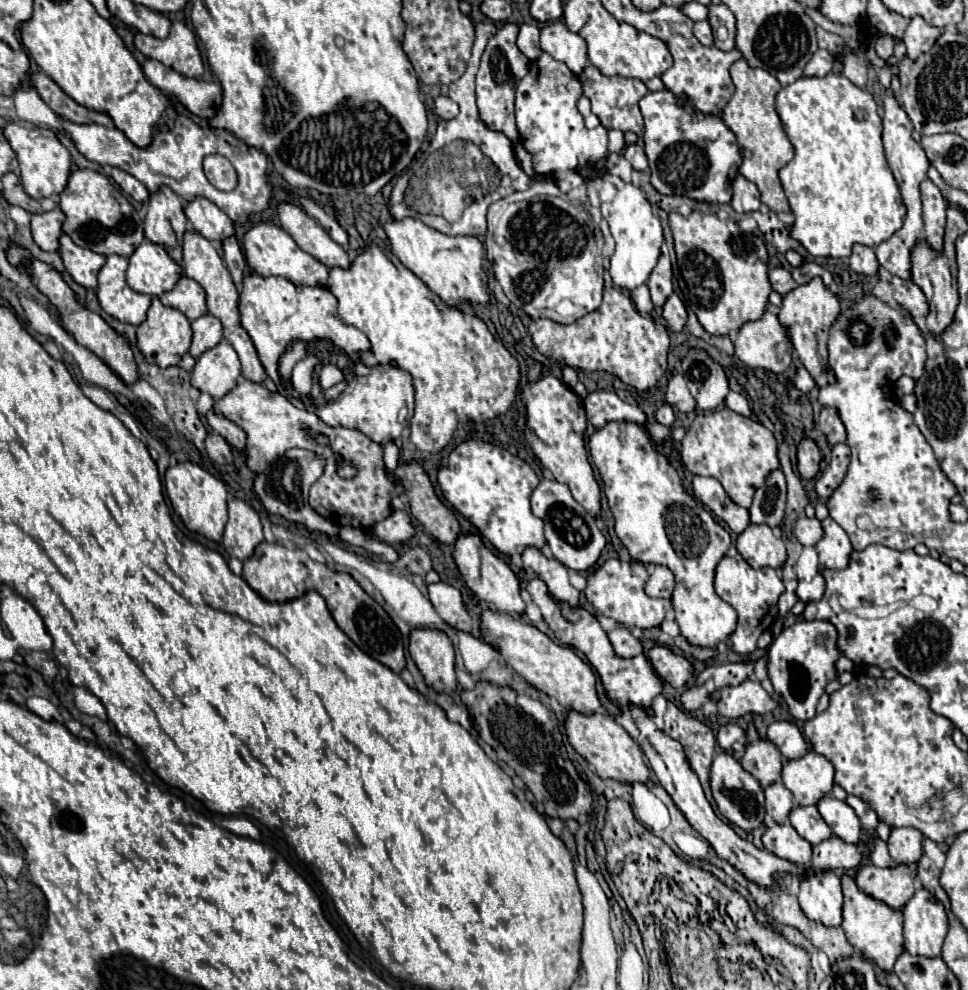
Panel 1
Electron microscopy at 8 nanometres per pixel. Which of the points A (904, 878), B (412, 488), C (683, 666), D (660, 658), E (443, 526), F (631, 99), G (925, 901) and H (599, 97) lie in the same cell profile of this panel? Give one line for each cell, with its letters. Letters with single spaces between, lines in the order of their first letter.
A
B E
C D
F H
G

